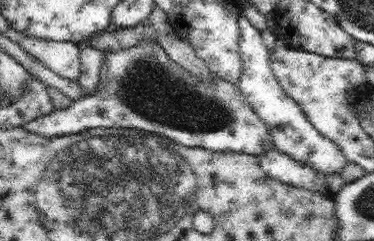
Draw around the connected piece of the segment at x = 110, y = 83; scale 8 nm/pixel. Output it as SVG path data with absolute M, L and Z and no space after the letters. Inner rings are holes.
M151 40L133 48L105 52L97 88L69 108L53 110L24 123L25 130L53 138L77 134L90 128L139 128L153 134L165 134L181 146L199 146L210 151L263 154L274 146L264 122L257 117L238 83L215 77L210 84L185 71L165 50ZM189 98L189 102L179 102Z

